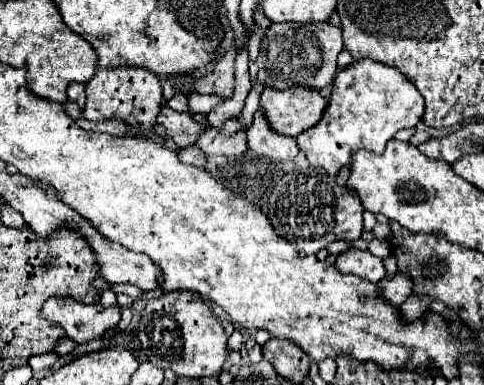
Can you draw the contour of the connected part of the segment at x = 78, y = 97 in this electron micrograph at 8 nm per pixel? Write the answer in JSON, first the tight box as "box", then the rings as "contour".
{"box":[68,84,86,108],"contour":[[[70,84],[70,86],[68,86],[68,100],[76,102],[80,108],[84,108],[84,100],[86,100],[84,84]]]}

